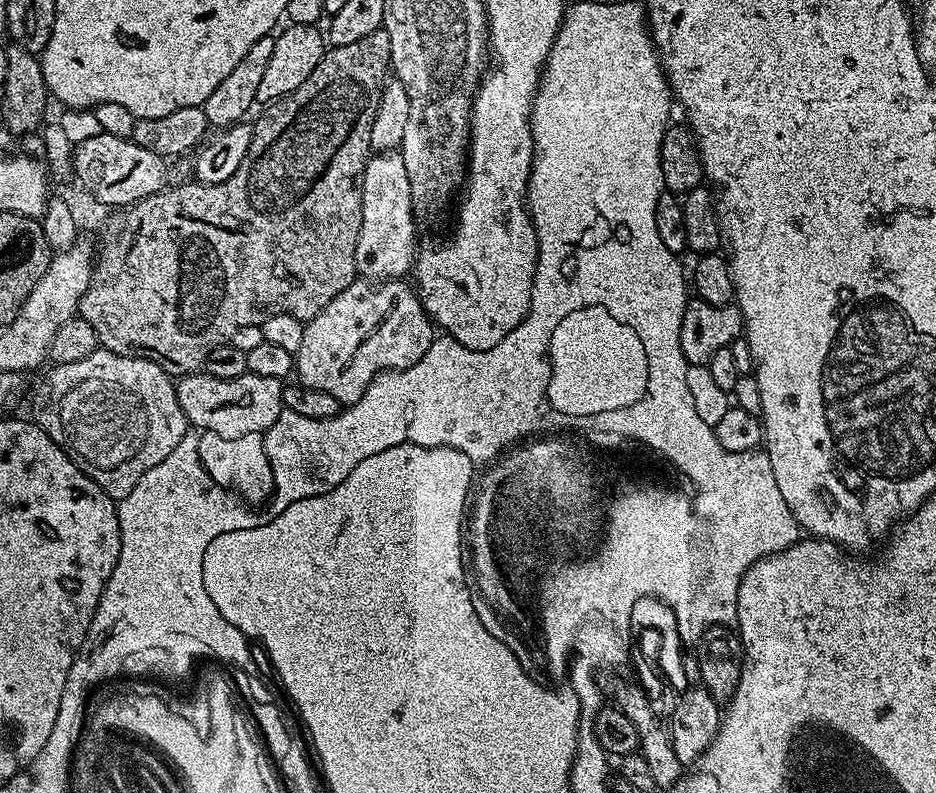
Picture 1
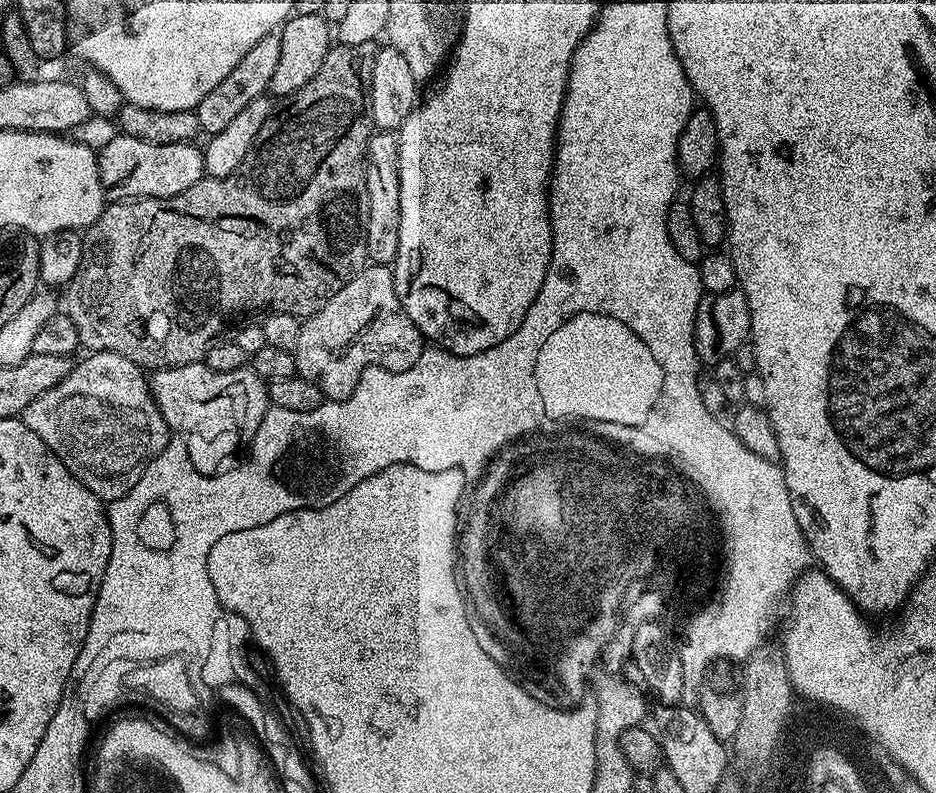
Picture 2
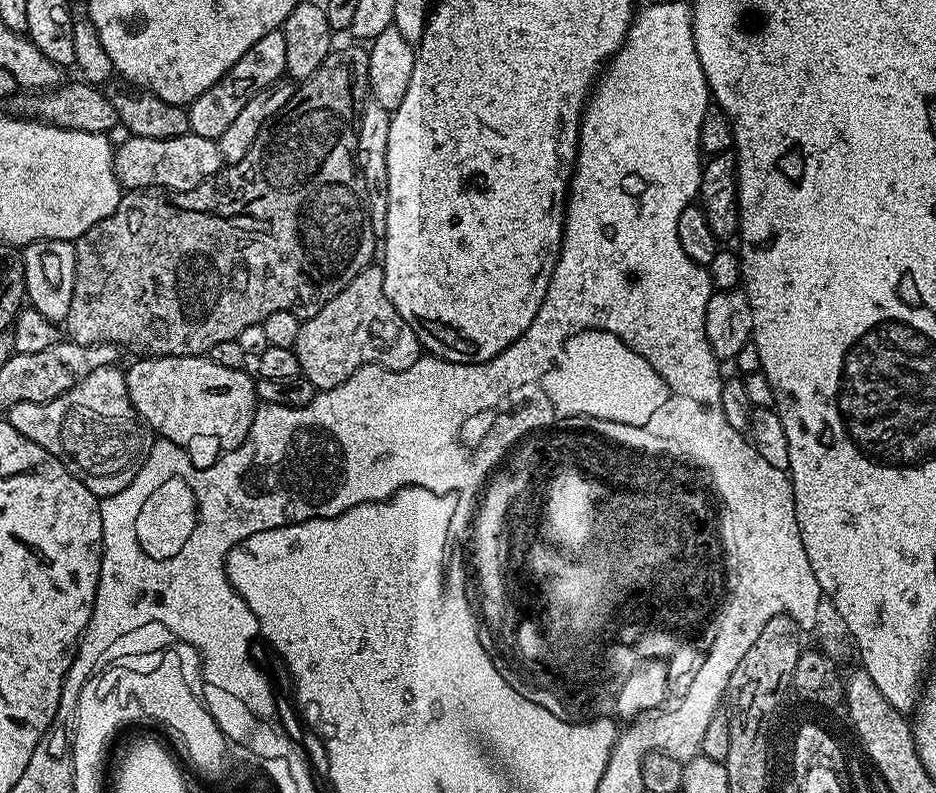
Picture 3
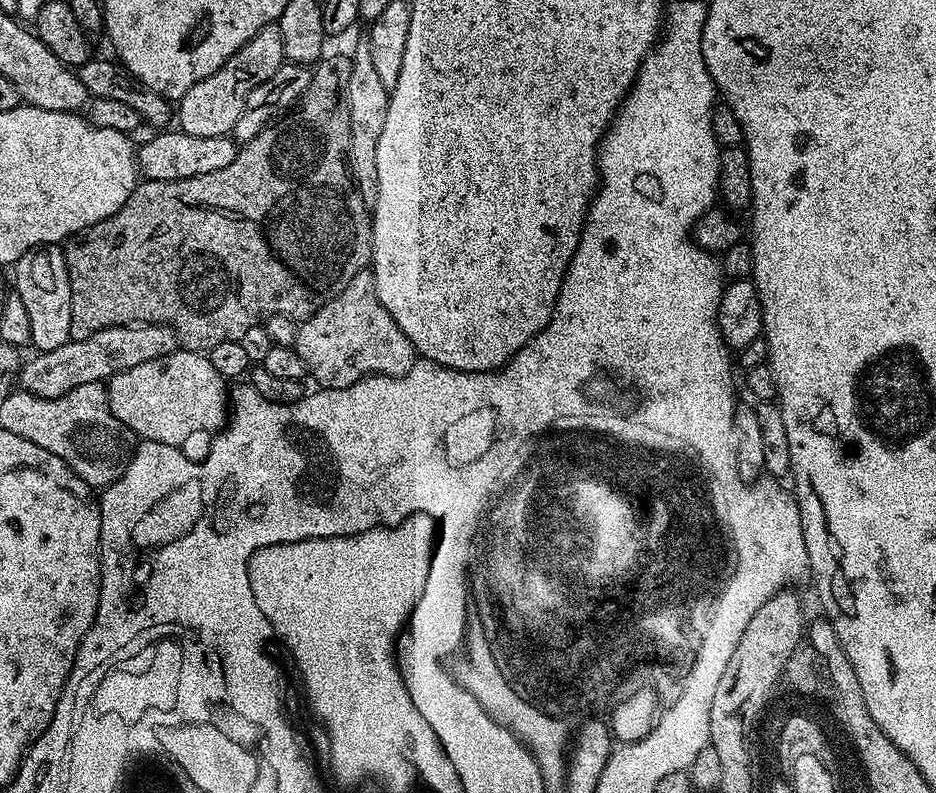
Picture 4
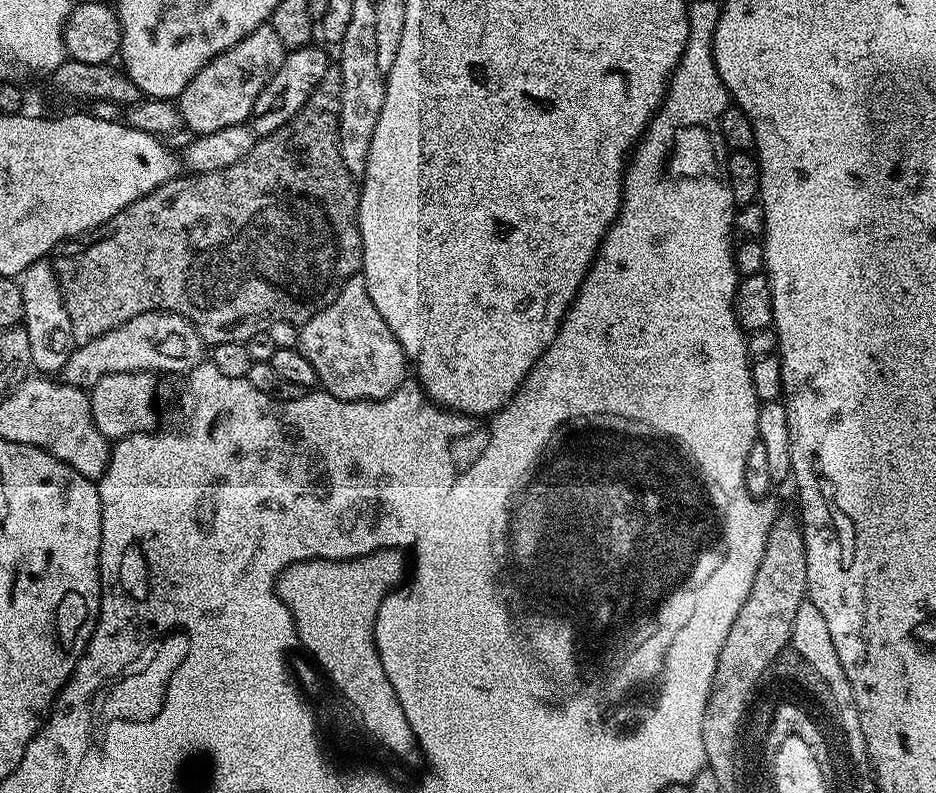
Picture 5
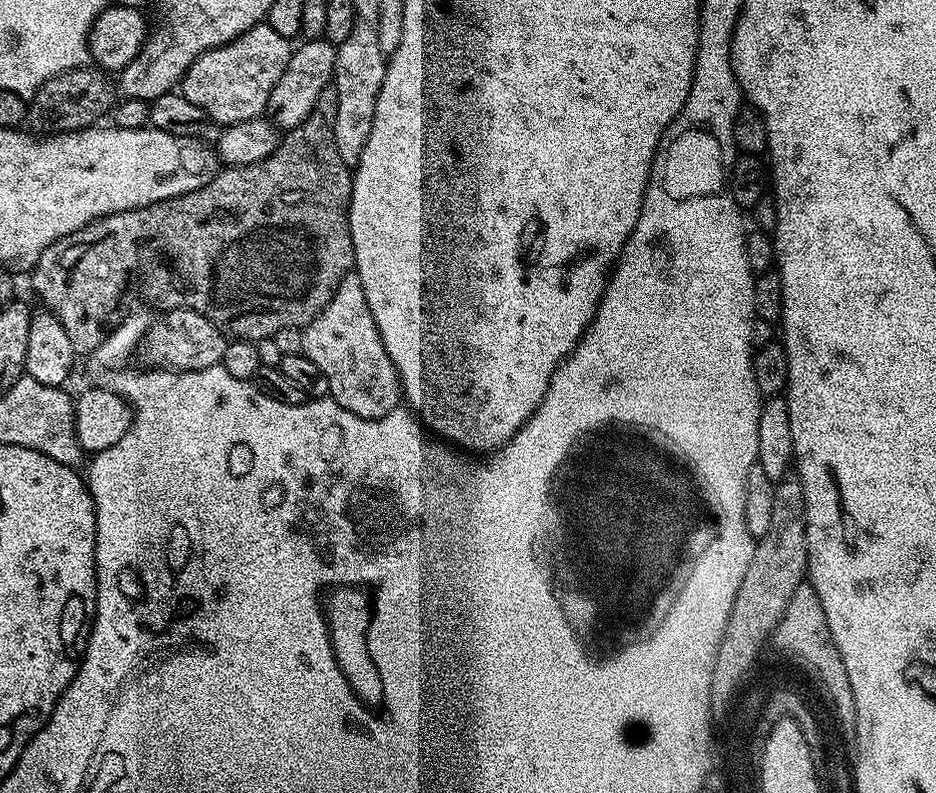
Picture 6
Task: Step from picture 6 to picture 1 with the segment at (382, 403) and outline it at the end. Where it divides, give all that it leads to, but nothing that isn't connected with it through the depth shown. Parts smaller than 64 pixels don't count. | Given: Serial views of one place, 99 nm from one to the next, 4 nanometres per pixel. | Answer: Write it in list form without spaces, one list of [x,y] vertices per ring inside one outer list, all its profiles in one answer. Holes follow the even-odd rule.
[[[363,278],[353,280],[338,298],[334,298],[310,321],[307,321],[302,334],[302,346],[294,354],[294,372],[299,383],[306,388],[323,390],[338,398],[342,406],[356,404],[366,386],[380,372],[395,372],[397,368],[414,366],[430,350],[434,339],[434,325],[420,305],[415,291],[404,285],[403,279],[369,282]]]

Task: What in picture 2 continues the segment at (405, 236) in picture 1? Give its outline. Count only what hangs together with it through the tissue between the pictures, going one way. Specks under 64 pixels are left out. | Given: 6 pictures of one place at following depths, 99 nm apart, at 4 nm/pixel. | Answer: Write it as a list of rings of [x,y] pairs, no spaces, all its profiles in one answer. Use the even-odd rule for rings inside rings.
[[[380,130],[368,141],[366,157],[366,186],[368,187],[368,221],[366,226],[366,250],[373,264],[391,265],[398,254],[398,222],[400,221],[400,175],[398,174],[399,139],[391,131]]]

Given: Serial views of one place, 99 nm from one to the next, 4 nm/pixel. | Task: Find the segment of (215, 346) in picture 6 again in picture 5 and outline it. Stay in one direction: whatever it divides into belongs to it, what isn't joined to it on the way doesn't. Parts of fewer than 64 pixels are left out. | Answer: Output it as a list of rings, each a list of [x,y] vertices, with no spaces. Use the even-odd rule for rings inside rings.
[[[143,312],[90,342],[73,347],[62,371],[63,383],[91,390],[106,374],[123,372],[191,373],[206,360],[206,345],[198,330],[186,318],[173,312]]]

